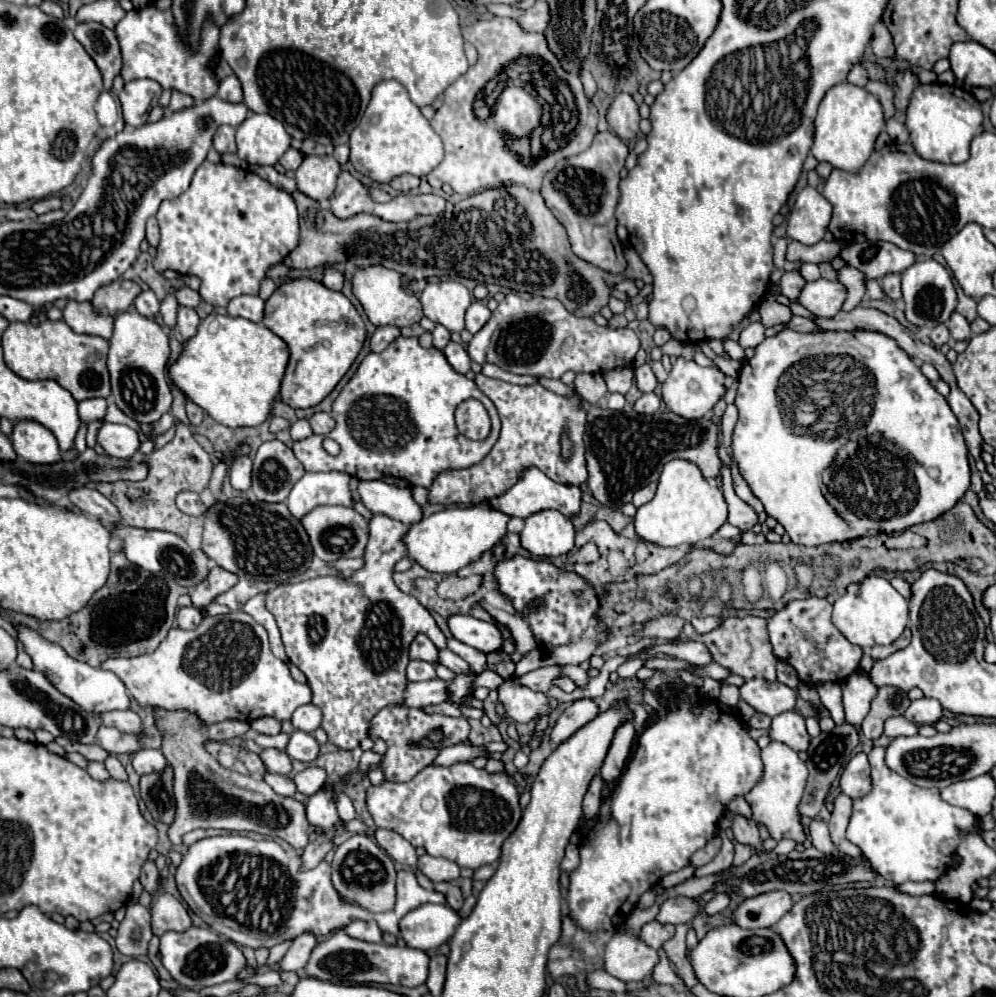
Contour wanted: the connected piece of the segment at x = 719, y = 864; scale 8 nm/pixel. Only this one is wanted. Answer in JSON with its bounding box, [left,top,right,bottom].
[694,828,734,878]

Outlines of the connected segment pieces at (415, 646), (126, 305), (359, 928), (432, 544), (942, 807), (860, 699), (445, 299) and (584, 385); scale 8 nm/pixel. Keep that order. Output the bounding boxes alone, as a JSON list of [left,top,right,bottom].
[[410,634,438,662],[92,280,140,316],[346,920,382,942],[402,504,510,574],[846,746,980,884],[840,672,878,728],[420,276,472,332],[574,374,608,404]]

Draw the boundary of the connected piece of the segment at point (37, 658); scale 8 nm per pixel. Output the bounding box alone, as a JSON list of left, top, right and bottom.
[14,624,130,714]

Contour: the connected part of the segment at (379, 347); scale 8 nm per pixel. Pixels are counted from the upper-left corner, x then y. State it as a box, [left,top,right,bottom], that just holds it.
[370,326,400,352]

